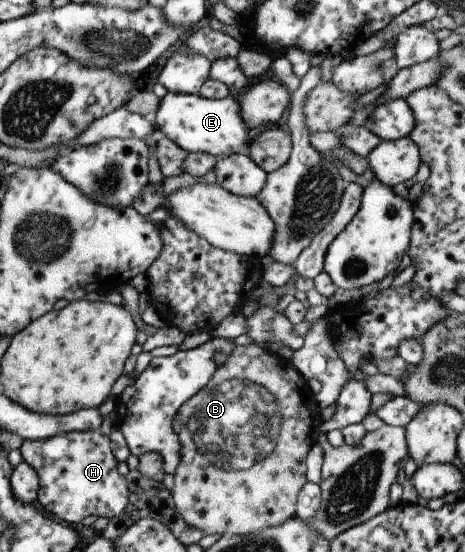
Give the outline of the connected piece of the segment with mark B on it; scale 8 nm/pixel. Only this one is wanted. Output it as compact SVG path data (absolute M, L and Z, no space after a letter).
M253 343L245 346L235 345L226 356L225 362L219 365L211 375L209 382L181 404L173 417L172 427L180 444L180 461L172 474L173 486L170 489L170 496L177 518L181 519L187 526L202 532L202 536L207 536L207 534L221 536L225 533L230 535L254 533L262 528L281 524L281 521L293 517L297 493L307 481L305 459L308 450L314 445L319 433L321 433L319 430L320 422L321 418L315 395L309 388L307 380L299 374L289 359L283 358L280 354L271 353Z

